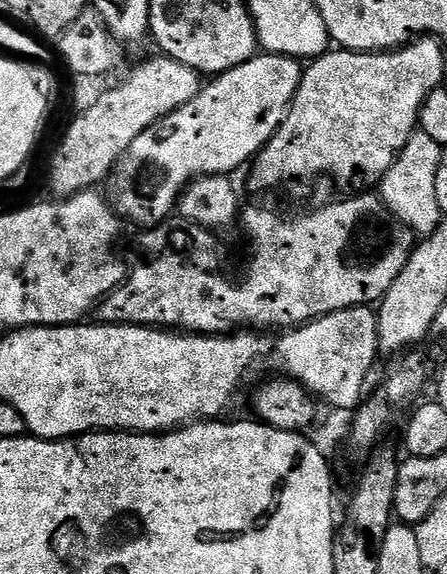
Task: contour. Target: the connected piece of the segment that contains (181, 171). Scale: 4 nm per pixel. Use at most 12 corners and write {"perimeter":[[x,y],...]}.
{"perimeter":[[262,52],[144,128],[108,198],[161,226],[266,147],[299,59]]}

